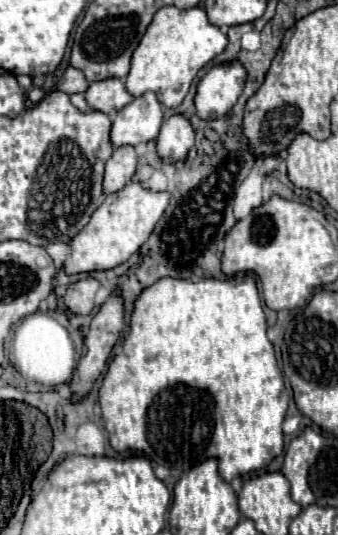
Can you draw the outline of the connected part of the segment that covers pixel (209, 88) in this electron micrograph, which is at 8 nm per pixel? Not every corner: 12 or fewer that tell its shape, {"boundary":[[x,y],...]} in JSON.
{"boundary":[[239,60],[215,64],[199,82],[197,114],[225,116],[247,80]]}

